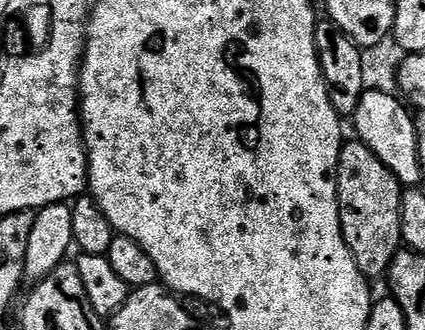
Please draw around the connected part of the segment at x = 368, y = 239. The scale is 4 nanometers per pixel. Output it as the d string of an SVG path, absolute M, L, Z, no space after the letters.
M358 140L344 141L337 168L337 192L339 193L339 219L341 232L357 268L361 268L368 280L376 280L388 273L391 262L403 246L401 236L401 200L404 187L377 160L377 156L367 145Z

